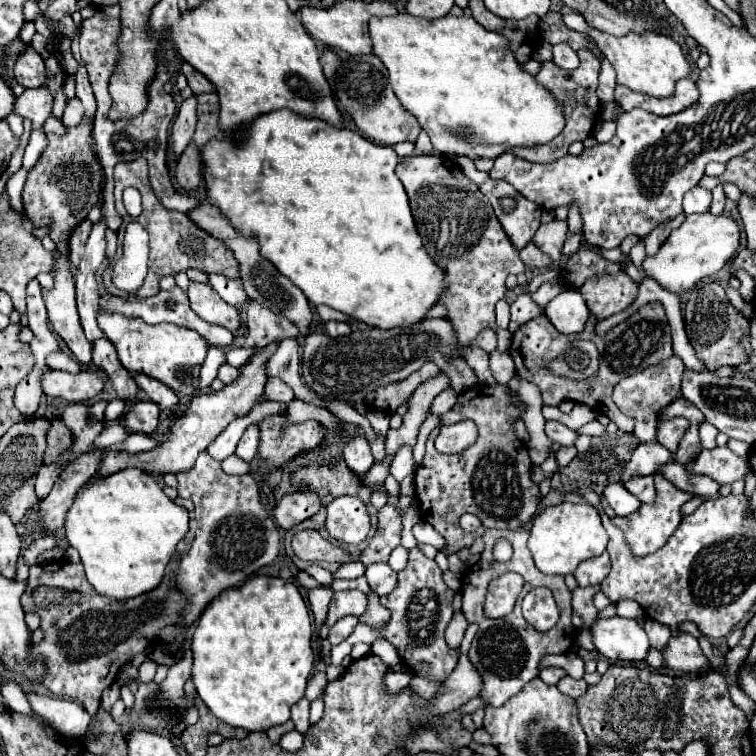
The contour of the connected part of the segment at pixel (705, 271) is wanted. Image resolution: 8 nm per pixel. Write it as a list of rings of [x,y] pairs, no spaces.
[[[692,214],[686,216],[680,228],[670,234],[670,238],[660,246],[656,256],[650,256],[644,260],[644,274],[648,278],[654,278],[662,284],[662,288],[682,294],[696,286],[706,276],[716,274],[738,250],[740,244],[740,228],[736,220],[726,218],[724,214],[712,216],[712,214]]]

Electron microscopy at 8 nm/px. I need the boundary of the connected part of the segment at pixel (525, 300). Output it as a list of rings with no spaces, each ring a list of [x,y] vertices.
[[[528,294],[518,296],[516,302],[510,306],[510,310],[512,310],[512,320],[510,320],[510,326],[508,326],[510,332],[516,332],[516,330],[518,330],[522,324],[526,324],[528,320],[540,316],[540,310],[536,308],[536,304],[530,300]]]

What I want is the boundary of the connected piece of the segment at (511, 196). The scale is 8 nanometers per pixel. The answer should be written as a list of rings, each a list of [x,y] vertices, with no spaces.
[[[486,180],[478,188],[490,200],[494,214],[498,216],[498,222],[502,224],[506,236],[516,246],[516,250],[526,246],[526,242],[530,242],[534,238],[534,234],[540,226],[542,208],[538,208],[534,202],[526,200],[508,182]]]

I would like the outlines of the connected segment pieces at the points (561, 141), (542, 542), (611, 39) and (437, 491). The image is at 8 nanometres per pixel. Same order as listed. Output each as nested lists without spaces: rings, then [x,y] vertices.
[[[578,50],[578,58],[580,58],[580,66],[576,70],[562,70],[558,68],[554,62],[544,62],[542,70],[538,72],[536,80],[542,82],[558,100],[562,100],[564,104],[564,114],[566,114],[566,128],[562,134],[558,134],[550,144],[546,146],[534,146],[534,148],[520,148],[514,150],[514,154],[518,154],[524,160],[530,162],[540,162],[540,164],[548,164],[554,162],[562,156],[568,154],[568,146],[576,140],[586,140],[592,130],[594,124],[600,122],[600,100],[596,96],[596,88],[598,88],[598,72],[600,72],[600,62],[598,58],[588,52],[588,50]]]
[[[562,502],[544,508],[532,522],[528,548],[534,556],[536,568],[544,574],[574,574],[582,560],[600,556],[606,550],[608,534],[600,522],[600,514],[590,504],[570,504]]]
[[[578,12],[563,15],[563,22],[572,30],[592,36],[596,40],[600,52],[614,66],[614,70],[618,74],[616,82],[620,86],[628,86],[634,92],[642,92],[642,94],[648,94],[654,98],[668,98],[670,94],[674,94],[676,82],[680,78],[690,76],[692,68],[690,68],[688,58],[684,56],[686,52],[682,52],[682,48],[670,36],[646,32],[646,34],[626,34],[622,38],[616,38],[612,34],[606,34],[606,32],[600,32],[600,30],[590,27]]]
[[[476,384],[474,388],[458,394],[458,402],[456,406],[440,416],[440,424],[456,424],[462,420],[472,420],[478,426],[478,440],[468,446],[466,450],[462,450],[460,454],[440,454],[434,448],[434,438],[438,436],[438,428],[434,428],[426,440],[426,454],[422,464],[416,470],[416,496],[420,500],[420,512],[422,518],[434,526],[436,532],[440,532],[446,542],[448,542],[448,550],[446,554],[458,552],[462,548],[468,548],[474,534],[466,534],[460,528],[460,516],[470,512],[474,516],[478,516],[482,520],[484,528],[508,528],[508,530],[518,530],[520,526],[528,524],[530,518],[534,516],[538,504],[540,504],[540,492],[538,486],[530,480],[530,456],[528,456],[528,448],[524,442],[520,442],[514,434],[514,430],[510,428],[512,422],[518,418],[520,408],[510,400],[510,394],[504,386],[484,386],[484,384]]]

